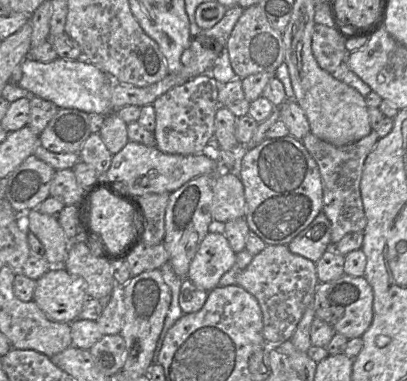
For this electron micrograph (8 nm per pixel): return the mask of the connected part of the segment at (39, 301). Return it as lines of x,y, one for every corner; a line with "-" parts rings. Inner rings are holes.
52,266
36,281
33,301
55,322
76,320
88,296
82,279
70,274
63,266

